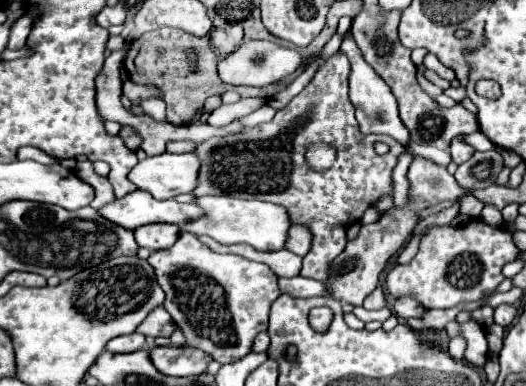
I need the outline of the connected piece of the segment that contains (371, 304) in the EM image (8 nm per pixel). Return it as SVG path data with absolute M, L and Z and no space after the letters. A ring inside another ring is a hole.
M379 284L363 302L363 308L367 310L379 310L379 308L385 308L387 306L387 300L385 300L385 292L383 292L383 286Z

